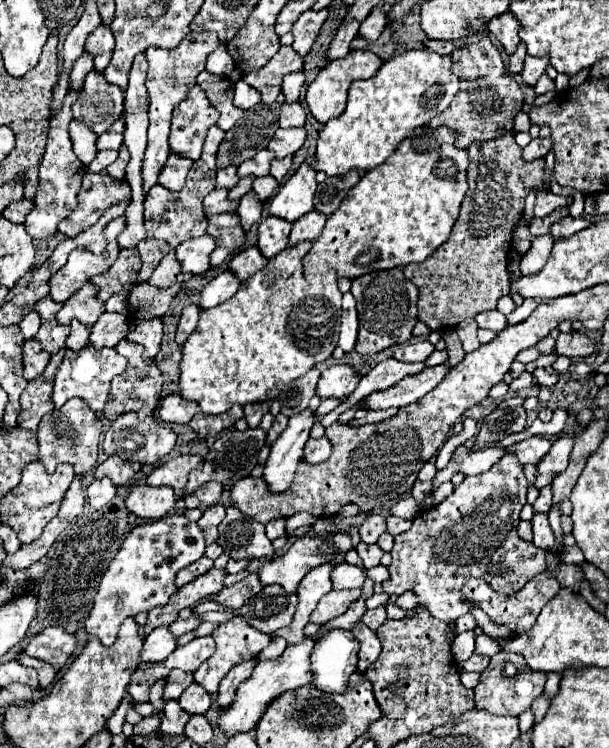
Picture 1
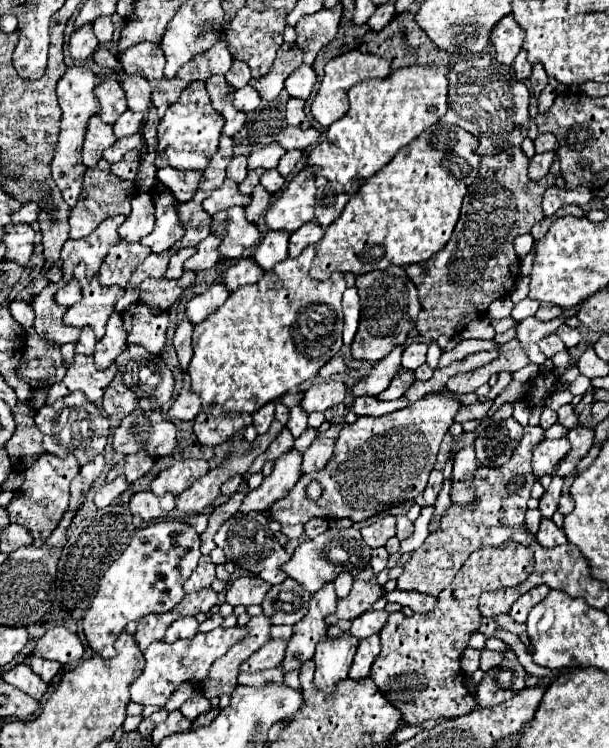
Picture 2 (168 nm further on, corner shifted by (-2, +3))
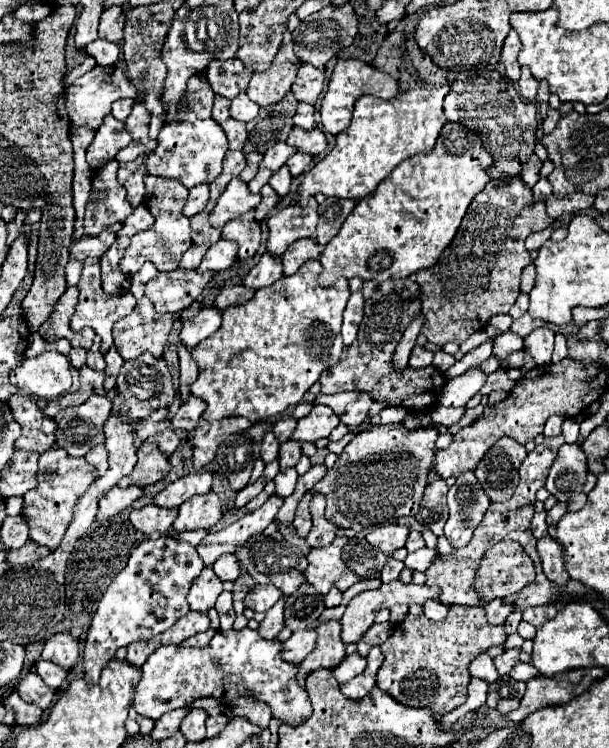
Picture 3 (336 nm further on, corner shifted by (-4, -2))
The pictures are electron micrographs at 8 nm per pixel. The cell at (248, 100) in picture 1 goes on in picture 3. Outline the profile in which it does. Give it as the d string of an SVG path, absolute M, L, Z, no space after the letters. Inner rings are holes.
M245 93L237 95L233 101L231 101L231 117L233 119L239 119L239 121L251 121L259 115L259 105L253 103Z

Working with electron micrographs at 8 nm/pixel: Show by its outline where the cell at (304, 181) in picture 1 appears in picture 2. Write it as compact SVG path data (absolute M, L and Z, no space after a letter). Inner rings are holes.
M311 168L301 170L267 210L267 226L271 230L283 230L291 234L303 224L315 220L315 190L315 172Z

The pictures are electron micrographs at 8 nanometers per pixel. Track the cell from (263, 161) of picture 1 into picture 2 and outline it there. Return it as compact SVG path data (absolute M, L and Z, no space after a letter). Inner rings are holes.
M271 142L269 146L265 146L261 150L255 150L249 156L249 170L255 170L255 168L265 168L265 170L277 168L277 164L279 164L283 154L285 154L285 148L279 146L277 142Z

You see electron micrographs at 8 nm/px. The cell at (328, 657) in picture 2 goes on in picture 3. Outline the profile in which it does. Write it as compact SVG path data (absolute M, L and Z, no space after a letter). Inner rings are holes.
M359 653L347 655L335 669L333 669L333 677L337 679L337 683L347 683L351 681L355 675L359 675L365 669L367 661L365 657L361 657Z

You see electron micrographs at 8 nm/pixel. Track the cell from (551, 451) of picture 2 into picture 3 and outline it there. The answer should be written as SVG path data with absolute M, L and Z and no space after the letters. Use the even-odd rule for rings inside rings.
M563 445L557 459L549 467L545 489L557 497L557 501L569 501L581 493L587 477L585 453L579 445Z

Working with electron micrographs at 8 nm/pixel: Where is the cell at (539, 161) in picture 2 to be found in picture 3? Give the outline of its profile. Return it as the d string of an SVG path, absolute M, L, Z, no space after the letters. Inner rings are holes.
M541 177L535 185L533 185L533 195L535 199L547 199L551 195L551 183L547 177Z

